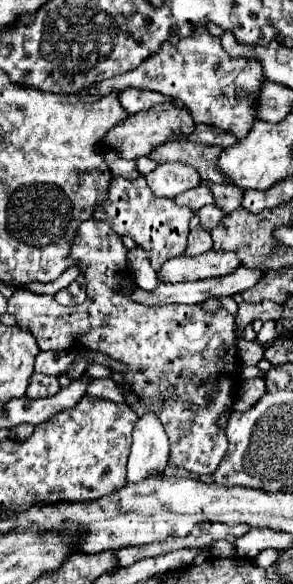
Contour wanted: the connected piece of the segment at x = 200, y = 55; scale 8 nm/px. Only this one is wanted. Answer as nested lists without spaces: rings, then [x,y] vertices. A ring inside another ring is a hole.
[[[205,26],[195,28],[195,32],[175,46],[163,42],[157,52],[153,52],[135,72],[115,76],[89,88],[81,90],[81,100],[95,102],[99,96],[107,96],[111,92],[123,92],[127,88],[143,88],[153,90],[169,98],[179,98],[193,112],[193,120],[209,126],[217,126],[225,132],[235,134],[237,138],[247,136],[251,124],[255,120],[255,96],[259,92],[263,80],[259,80],[259,64],[251,64],[251,60],[233,60],[223,54],[221,40],[211,36]]]

